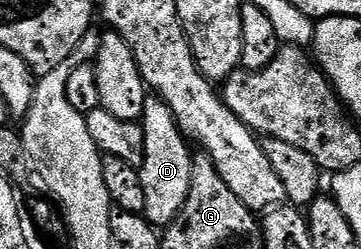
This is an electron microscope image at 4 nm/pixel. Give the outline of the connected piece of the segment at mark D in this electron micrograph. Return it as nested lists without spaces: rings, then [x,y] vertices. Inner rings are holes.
[[[147,98],[140,120],[144,129],[144,161],[138,176],[144,185],[144,214],[156,229],[165,229],[184,209],[192,185],[194,155],[191,144],[182,135],[172,117],[172,109],[163,99]]]

